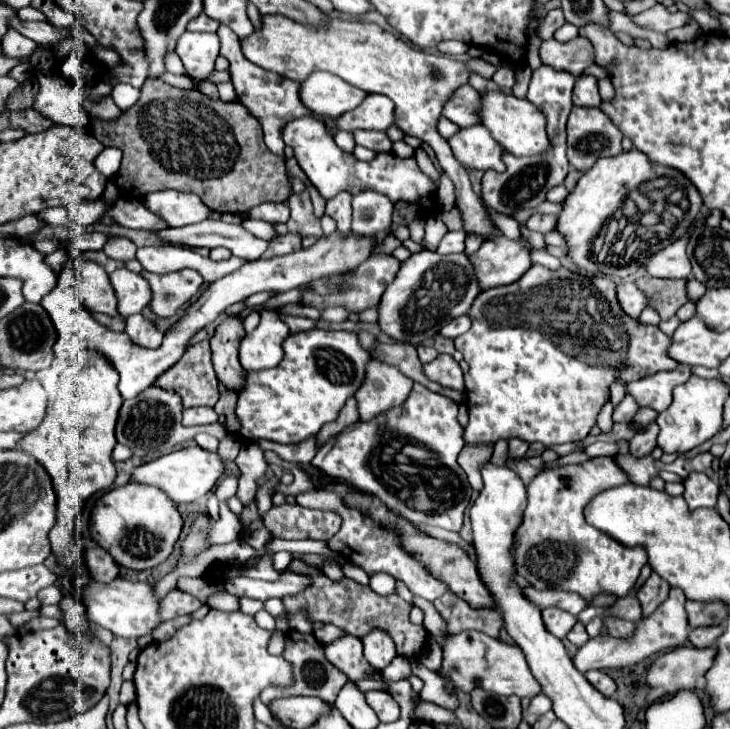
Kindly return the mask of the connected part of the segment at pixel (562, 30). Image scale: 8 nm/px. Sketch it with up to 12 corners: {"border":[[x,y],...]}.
{"border":[[571,23],[555,31],[553,39],[565,43],[579,35]]}

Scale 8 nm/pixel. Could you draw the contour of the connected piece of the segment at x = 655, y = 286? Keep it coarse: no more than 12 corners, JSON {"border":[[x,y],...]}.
{"border":[[685,279],[635,283],[663,321],[687,301]]}

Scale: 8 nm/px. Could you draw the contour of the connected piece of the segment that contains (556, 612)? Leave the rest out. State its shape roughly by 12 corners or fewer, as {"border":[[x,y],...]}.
{"border":[[559,607],[541,611],[545,627],[565,639],[577,623],[573,615]]}

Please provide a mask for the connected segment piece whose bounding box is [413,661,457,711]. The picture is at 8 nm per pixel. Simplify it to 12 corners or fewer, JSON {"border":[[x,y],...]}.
{"border":[[419,661],[413,675],[425,681],[423,699],[451,711],[457,707],[455,693],[445,691],[439,673]]}

